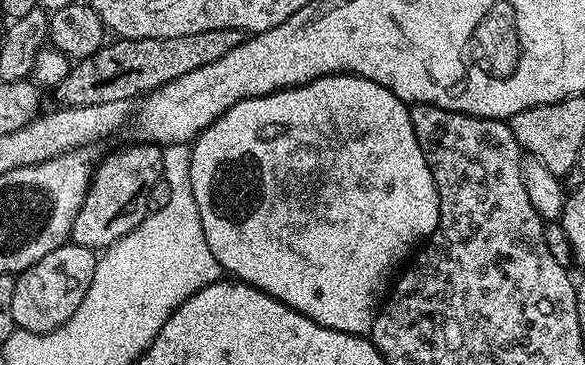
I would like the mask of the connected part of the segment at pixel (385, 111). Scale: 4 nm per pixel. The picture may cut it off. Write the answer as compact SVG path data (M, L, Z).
M325 74L323 78L315 78L304 86L289 86L287 90L247 98L231 106L222 117L214 120L214 124L197 134L191 147L190 188L194 188L194 200L198 203L198 216L202 216L206 244L210 244L210 252L214 252L214 260L218 260L221 271L228 273L229 270L233 279L274 296L282 304L302 312L302 316L338 332L364 336L371 331L397 273L396 265L438 228L438 192L430 164L426 164L426 156L422 156L422 148L414 132L409 103L369 78L359 78L356 74Z

